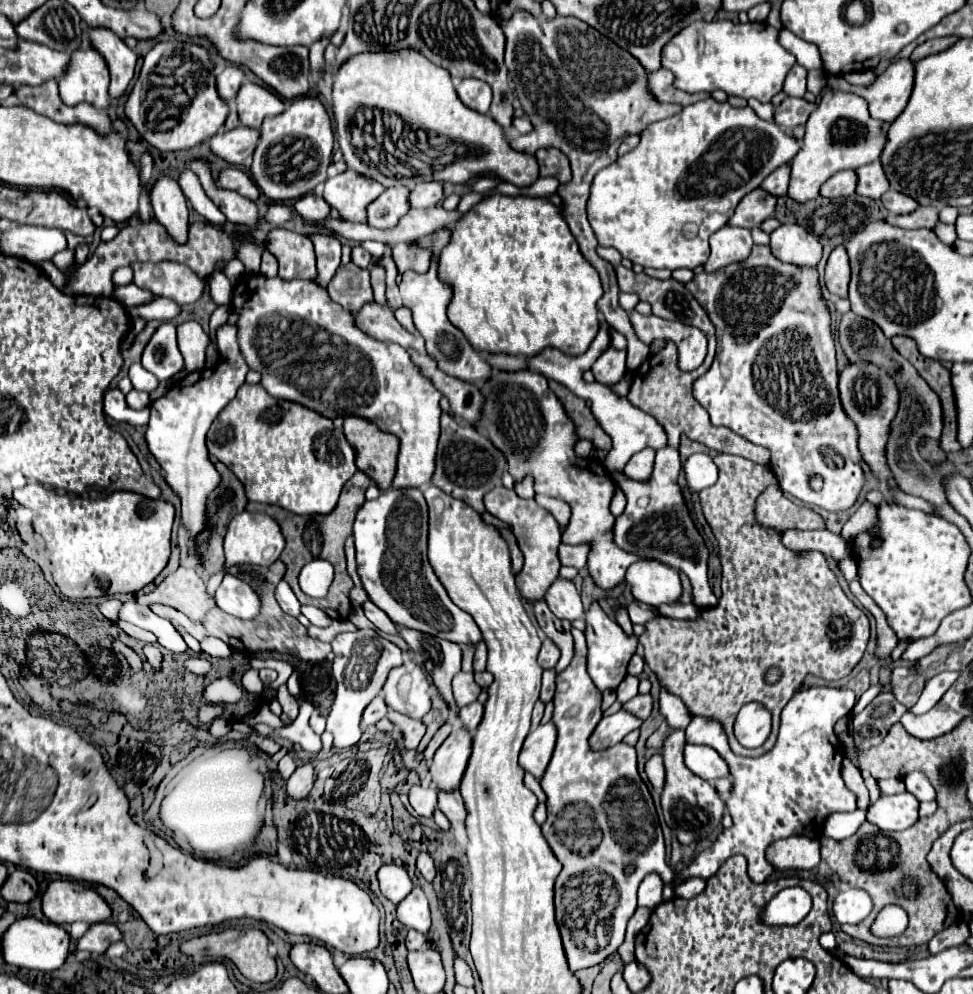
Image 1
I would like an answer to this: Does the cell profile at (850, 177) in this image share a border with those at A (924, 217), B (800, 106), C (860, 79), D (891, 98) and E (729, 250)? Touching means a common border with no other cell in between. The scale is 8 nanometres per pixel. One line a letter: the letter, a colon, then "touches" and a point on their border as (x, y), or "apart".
A: apart
B: apart
C: apart
D: apart
E: apart

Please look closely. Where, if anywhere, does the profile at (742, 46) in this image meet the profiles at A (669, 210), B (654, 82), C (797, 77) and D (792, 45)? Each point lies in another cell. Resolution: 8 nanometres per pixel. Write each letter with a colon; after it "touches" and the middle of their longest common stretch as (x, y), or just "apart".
A: touches (739, 97)
B: touches (681, 89)
C: touches (786, 76)
D: touches (786, 49)

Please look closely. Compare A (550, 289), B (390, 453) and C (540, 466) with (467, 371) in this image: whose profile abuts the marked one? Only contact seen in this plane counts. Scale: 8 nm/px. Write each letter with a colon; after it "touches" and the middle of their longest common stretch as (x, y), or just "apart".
A: touches (451, 299)
B: apart
C: touches (486, 379)

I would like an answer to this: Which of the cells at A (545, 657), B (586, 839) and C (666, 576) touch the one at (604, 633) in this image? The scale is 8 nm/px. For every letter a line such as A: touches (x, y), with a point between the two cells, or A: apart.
A: apart
B: touches (586, 664)
C: apart

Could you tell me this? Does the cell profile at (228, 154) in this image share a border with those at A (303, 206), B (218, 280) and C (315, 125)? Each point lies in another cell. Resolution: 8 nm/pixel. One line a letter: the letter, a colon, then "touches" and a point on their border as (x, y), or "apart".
A: apart
B: apart
C: touches (258, 141)

